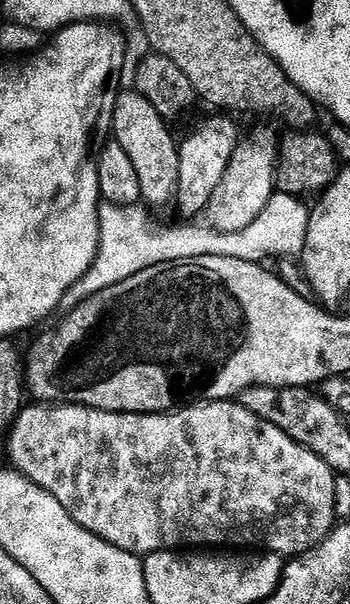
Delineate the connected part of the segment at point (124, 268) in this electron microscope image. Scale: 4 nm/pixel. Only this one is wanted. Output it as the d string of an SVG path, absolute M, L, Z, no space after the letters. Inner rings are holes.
M103 205L100 210L100 252L87 275L65 294L61 304L65 311L72 311L93 294L125 282L136 273L154 265L196 256L230 256L242 261L265 263L272 256L256 250L256 244L245 236L244 231L224 233L212 224L152 228L145 212L147 209L143 205L109 205Z

